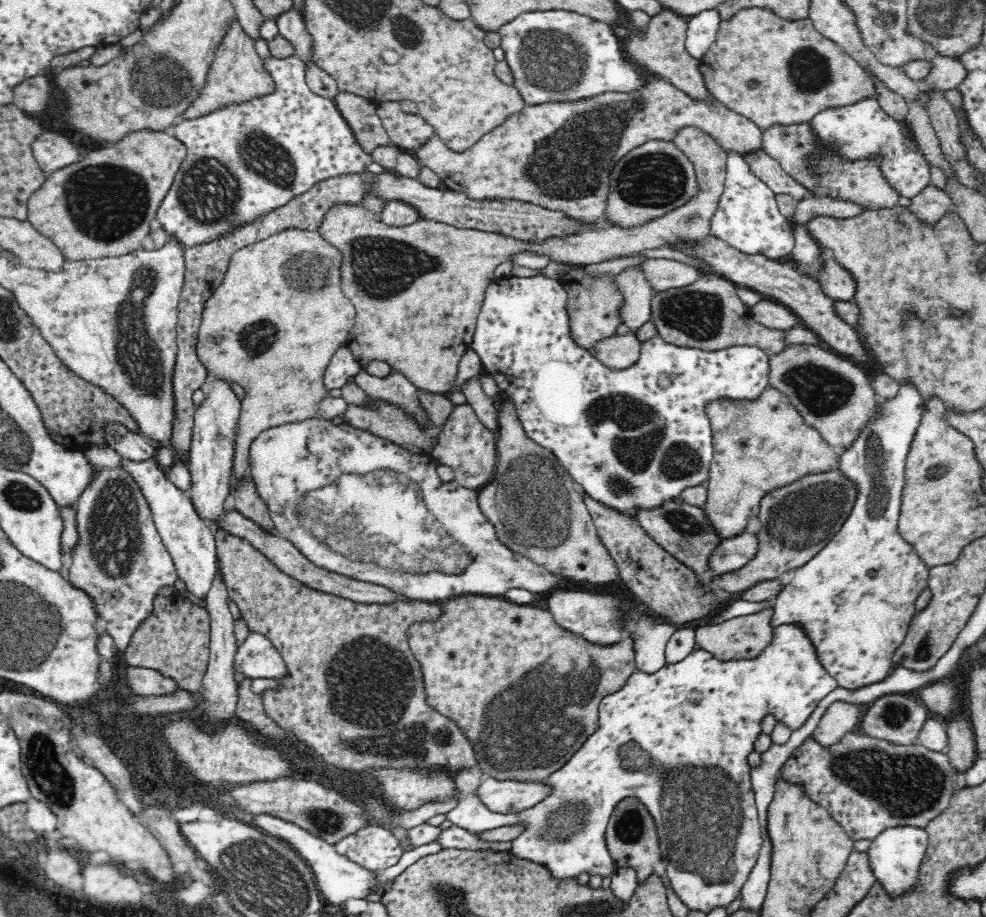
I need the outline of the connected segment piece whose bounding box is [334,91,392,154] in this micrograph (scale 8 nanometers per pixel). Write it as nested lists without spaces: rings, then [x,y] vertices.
[[[339,92],[334,104],[346,119],[364,152],[371,154],[374,148],[391,144],[389,134],[377,115],[377,105],[354,94]]]

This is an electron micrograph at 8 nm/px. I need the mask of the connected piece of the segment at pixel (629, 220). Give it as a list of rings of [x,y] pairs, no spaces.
[[[648,140],[626,153],[611,170],[610,183],[605,220],[622,228],[644,225],[698,194],[694,165],[672,141],[665,140]]]

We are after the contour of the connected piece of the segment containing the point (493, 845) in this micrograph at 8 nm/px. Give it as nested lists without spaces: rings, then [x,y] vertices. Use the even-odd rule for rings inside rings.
[[[451,823],[442,826],[440,839],[436,842],[443,848],[462,850],[491,850],[491,852],[511,852],[511,842],[487,842]]]

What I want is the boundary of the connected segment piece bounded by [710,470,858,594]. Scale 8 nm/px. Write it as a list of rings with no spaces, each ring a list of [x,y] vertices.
[[[840,470],[810,474],[798,478],[788,486],[772,490],[762,499],[759,508],[761,527],[757,534],[756,556],[739,570],[722,576],[713,576],[710,590],[740,594],[758,582],[774,580],[802,568],[828,544],[828,540],[832,540],[838,534],[842,524],[850,516],[856,498],[858,487]]]

